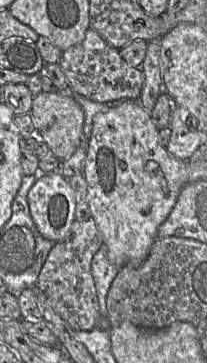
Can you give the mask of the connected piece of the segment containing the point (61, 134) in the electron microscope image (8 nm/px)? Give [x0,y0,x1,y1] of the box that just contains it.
[30,91,85,161]

